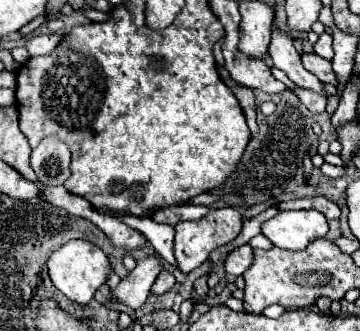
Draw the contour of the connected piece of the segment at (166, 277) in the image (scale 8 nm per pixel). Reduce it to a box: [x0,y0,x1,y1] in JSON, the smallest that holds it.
[151,271,175,295]

